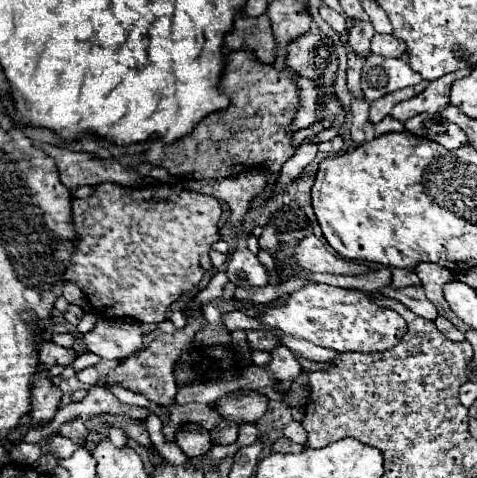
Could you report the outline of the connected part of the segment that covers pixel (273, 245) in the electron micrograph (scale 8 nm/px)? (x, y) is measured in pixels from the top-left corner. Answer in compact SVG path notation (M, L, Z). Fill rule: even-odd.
M272 225L264 227L264 233L260 237L260 247L266 249L270 255L274 255L276 251L280 251L280 241L278 241L278 231Z

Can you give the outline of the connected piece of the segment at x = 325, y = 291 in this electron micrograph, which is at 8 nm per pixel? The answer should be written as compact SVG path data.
M306 285L304 289L290 295L286 305L268 307L260 317L264 325L270 325L272 331L246 331L250 349L270 351L274 345L280 345L280 337L274 335L276 329L302 337L314 345L322 345L328 349L336 349L338 353L358 351L358 353L382 353L398 345L398 341L406 333L406 321L396 313L378 307L370 301L362 291L356 289L340 289L330 285Z

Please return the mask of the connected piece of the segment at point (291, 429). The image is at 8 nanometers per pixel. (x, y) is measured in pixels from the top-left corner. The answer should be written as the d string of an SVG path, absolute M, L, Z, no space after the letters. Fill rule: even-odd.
M290 421L282 431L284 431L284 437L288 437L290 441L300 443L300 445L306 443L306 431L304 431L304 427L298 421Z

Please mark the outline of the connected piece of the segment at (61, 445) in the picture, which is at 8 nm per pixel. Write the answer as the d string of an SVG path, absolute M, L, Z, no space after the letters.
M54 435L48 443L42 443L42 451L54 453L56 457L70 457L70 453L74 453L76 449L78 449L78 445L62 435Z

